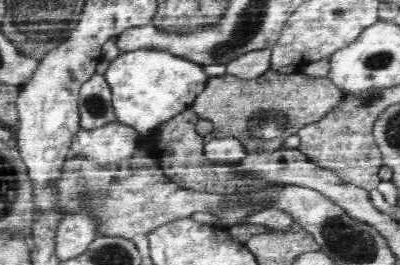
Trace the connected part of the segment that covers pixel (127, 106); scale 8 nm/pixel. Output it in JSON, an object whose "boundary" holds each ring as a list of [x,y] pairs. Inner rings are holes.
{"boundary":[[[141,49],[121,53],[112,60],[104,73],[112,92],[112,105],[117,120],[131,125],[148,138],[162,122],[177,116],[193,104],[203,92],[209,76],[197,64],[164,50]]]}

